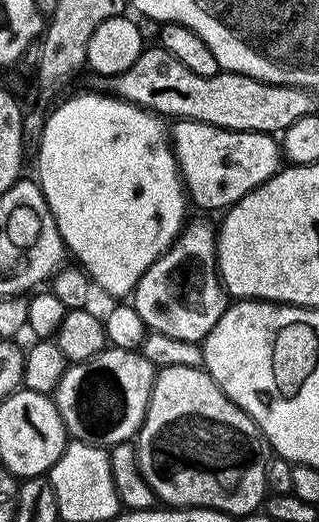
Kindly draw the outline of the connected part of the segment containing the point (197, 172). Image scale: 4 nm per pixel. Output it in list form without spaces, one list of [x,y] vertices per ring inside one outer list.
[[[185,119],[175,120],[173,125],[172,148],[189,200],[202,209],[229,209],[241,197],[264,184],[283,164],[279,142],[271,134],[232,131]]]

